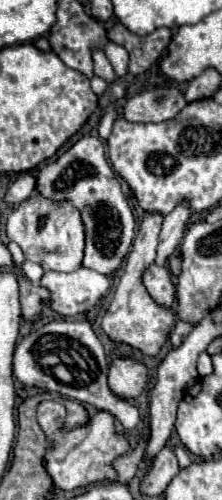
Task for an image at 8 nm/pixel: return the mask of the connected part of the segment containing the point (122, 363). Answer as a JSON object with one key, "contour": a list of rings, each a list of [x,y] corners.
{"contour":[[[115,359],[109,369],[109,387],[115,395],[137,397],[147,383],[147,367],[133,359]]]}

